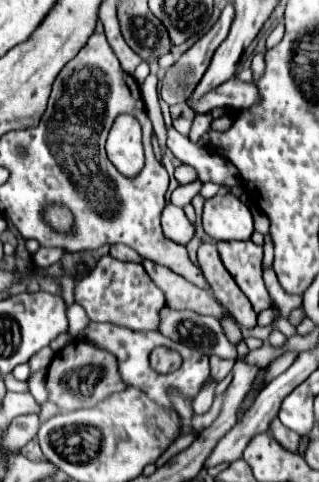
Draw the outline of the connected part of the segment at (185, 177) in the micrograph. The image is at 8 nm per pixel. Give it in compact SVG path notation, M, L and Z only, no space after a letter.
M181 164L181 166L177 166L177 168L175 168L175 178L177 178L177 182L179 182L179 184L195 182L195 168Z

